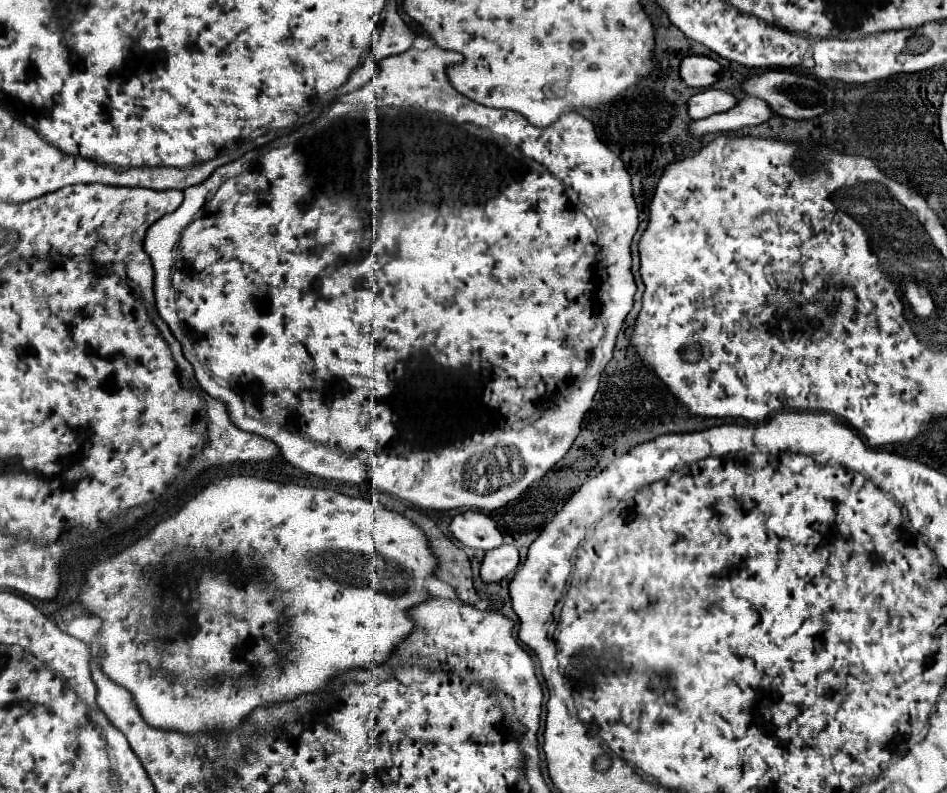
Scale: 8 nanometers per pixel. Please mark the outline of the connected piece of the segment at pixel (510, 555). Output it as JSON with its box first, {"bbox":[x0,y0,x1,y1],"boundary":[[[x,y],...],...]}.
{"bbox":[481,544,519,582],"boundary":[[[503,544],[495,550],[489,550],[481,564],[481,578],[485,582],[499,582],[501,578],[511,576],[519,566],[519,550],[513,544]]]}

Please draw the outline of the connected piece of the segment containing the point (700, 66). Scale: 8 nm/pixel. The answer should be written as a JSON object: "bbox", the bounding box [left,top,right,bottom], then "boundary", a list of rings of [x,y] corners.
{"bbox":[681,56,721,88],"boundary":[[[685,56],[681,60],[681,78],[687,86],[707,88],[721,78],[721,66],[707,56]]]}

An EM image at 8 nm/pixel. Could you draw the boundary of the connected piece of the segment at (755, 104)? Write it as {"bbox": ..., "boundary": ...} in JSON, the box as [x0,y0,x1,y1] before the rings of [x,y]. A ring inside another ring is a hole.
{"bbox":[689,98,773,136],"boundary":[[[743,98],[735,108],[721,112],[721,114],[713,114],[709,118],[703,120],[695,120],[689,126],[689,132],[695,136],[703,136],[709,132],[733,132],[745,126],[757,126],[767,122],[773,116],[771,106],[767,106],[767,102],[763,102],[761,98]]]}

